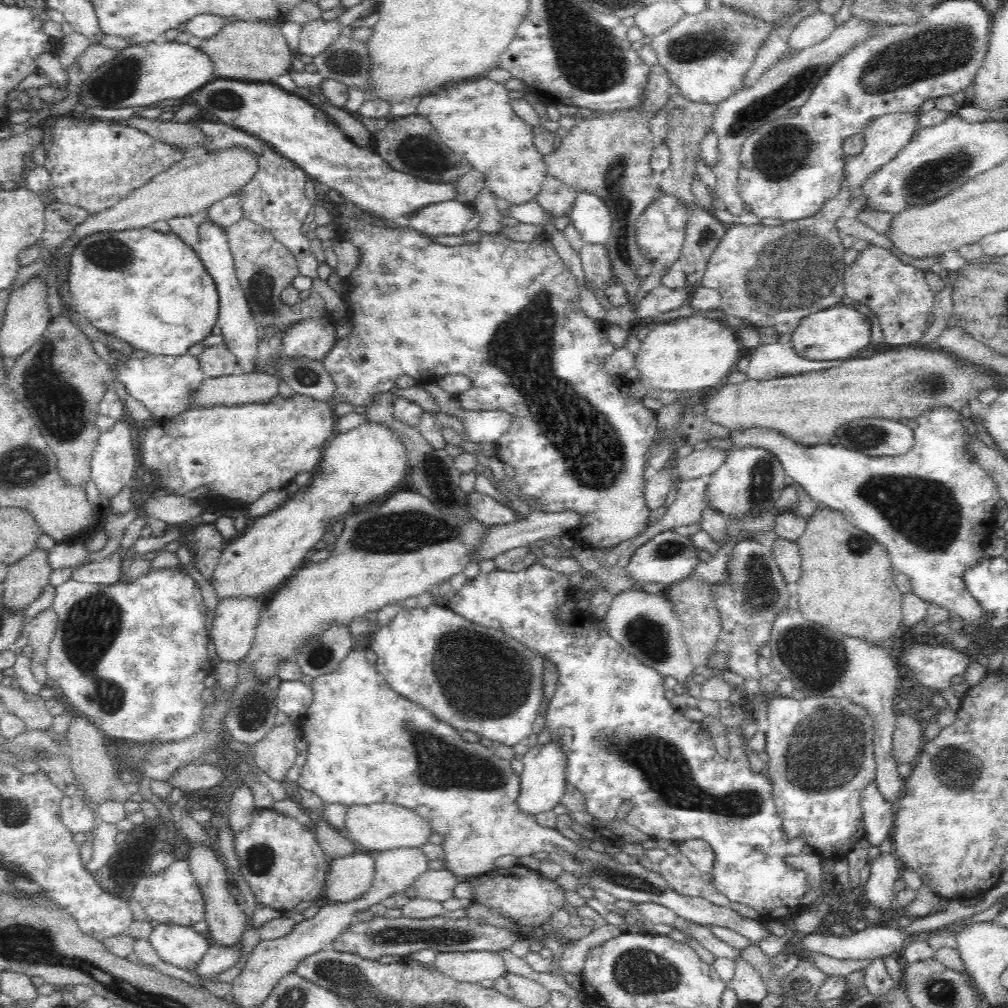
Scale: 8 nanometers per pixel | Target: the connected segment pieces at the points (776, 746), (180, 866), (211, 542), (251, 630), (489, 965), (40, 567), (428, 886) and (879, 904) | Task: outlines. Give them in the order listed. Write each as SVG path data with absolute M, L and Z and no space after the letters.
M768 697L768 729L765 732L765 751L769 756L766 774L773 786L777 814L787 840L803 834L811 848L820 856L835 861L846 858L858 842L867 838L863 826L861 797L864 788L875 780L877 764L873 751L871 716L866 709L848 699L834 697L808 697L797 700L791 697Z
M175 860L161 874L145 875L132 888L131 896L138 914L154 925L192 926L205 920L205 900L186 860Z
M201 524L196 526L193 533L196 541L194 545L194 566L203 576L211 576L224 548L224 537L215 524Z
M230 597L218 604L211 638L221 662L237 662L248 654L264 604L250 597Z
M489 951L438 953L434 966L450 978L470 984L496 980L507 973L500 954Z
M36 546L28 556L10 564L2 580L4 605L12 611L22 611L34 602L46 584L52 572L48 562L49 551Z
M447 869L428 870L413 883L418 898L437 903L452 898L456 886L457 876Z
M893 851L881 852L871 864L871 874L866 886L870 905L882 911L893 907L896 880L902 878L902 867Z

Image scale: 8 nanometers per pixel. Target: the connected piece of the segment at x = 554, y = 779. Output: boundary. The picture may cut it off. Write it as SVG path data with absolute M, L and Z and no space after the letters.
M532 740L530 747L524 756L519 757L523 762L523 771L520 773L520 792L518 807L520 811L538 815L542 812L553 810L561 804L567 783L567 756L563 752L561 744L553 742L540 744Z

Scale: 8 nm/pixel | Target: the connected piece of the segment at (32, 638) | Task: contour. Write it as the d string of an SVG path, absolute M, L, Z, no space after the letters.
M51 608L37 614L27 624L25 632L27 633L27 644L33 650L30 670L35 680L40 686L46 686L46 671L44 662L49 653L49 646L52 642L55 630L57 629L57 614Z

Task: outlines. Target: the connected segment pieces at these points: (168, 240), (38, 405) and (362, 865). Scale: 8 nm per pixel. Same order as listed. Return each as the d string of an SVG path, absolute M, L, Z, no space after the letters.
M152 227L130 229L120 232L99 232L87 236L81 240L70 254L69 274L70 297L73 308L83 314L92 326L98 330L112 335L122 342L128 343L137 355L148 356L184 356L188 350L196 344L204 343L211 336L212 330L217 323L219 316L219 294L214 279L208 274L206 267L202 264L197 251L188 246L179 236L172 232L160 232Z
M57 317L51 321L43 338L18 357L13 368L7 372L7 386L13 390L20 402L32 417L34 424L52 449L57 459L58 475L64 485L85 490L91 479L91 462L102 432L97 429L96 419L101 415L100 402L106 395L115 377L110 366L95 352L90 341L72 321L66 317Z
M352 854L330 861L322 894L328 902L350 902L366 893L373 882L374 855Z

